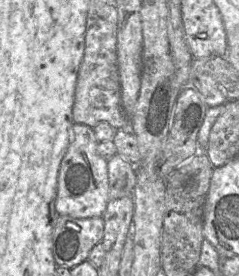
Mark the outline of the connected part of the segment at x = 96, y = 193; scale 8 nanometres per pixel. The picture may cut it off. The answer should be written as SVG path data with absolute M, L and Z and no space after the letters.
M74 123L70 144L63 156L56 183L55 210L60 216L70 216L77 219L102 217L109 200L108 160L97 152L98 140L93 128L84 124Z

